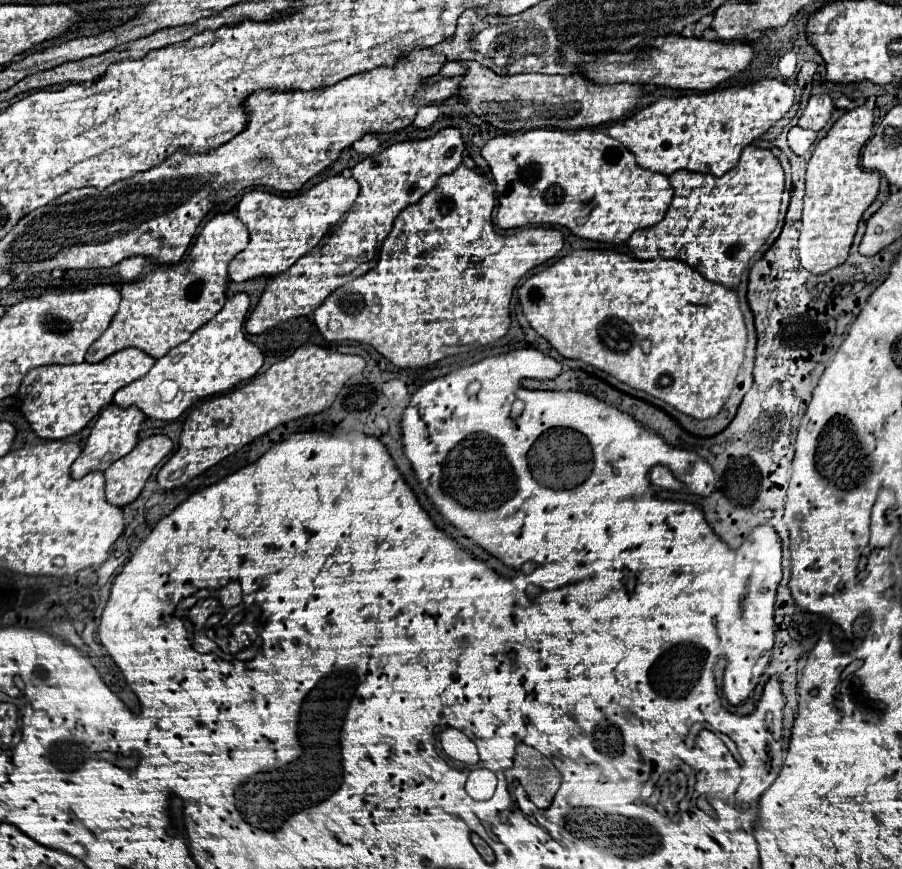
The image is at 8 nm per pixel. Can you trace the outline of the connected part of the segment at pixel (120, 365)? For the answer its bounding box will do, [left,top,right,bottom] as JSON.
[19,347,155,439]

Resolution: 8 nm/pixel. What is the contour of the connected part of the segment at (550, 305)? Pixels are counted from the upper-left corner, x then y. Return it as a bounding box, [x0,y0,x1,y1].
[517,249,747,419]

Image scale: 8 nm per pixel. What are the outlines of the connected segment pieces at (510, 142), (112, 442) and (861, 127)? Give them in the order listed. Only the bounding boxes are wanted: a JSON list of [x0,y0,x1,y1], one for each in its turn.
[[481,129,673,243],[71,403,145,479],[799,105,879,275]]

